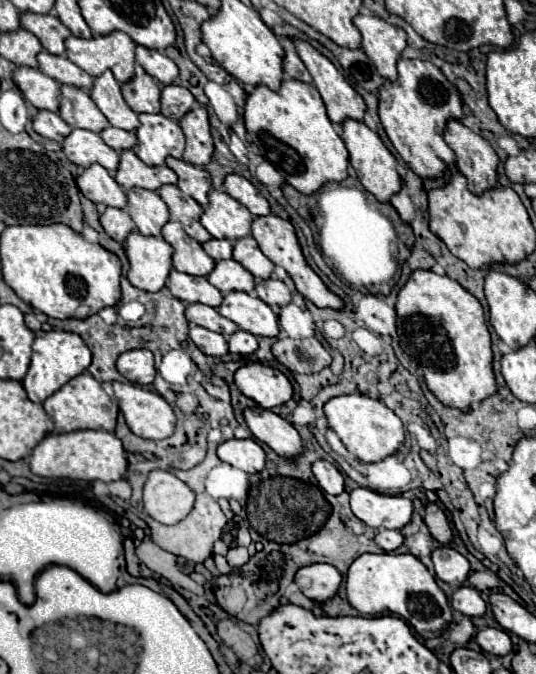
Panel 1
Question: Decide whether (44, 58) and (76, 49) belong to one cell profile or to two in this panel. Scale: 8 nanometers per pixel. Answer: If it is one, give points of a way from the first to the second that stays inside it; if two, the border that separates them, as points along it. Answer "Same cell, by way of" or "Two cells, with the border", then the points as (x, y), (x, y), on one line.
Two cells, with the border (65, 55), (73, 64), (76, 64), (81, 70), (95, 78)

